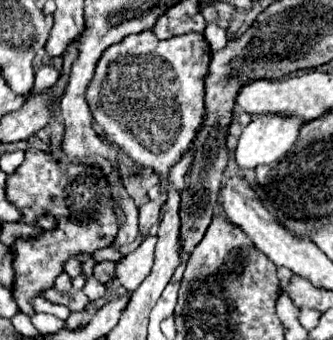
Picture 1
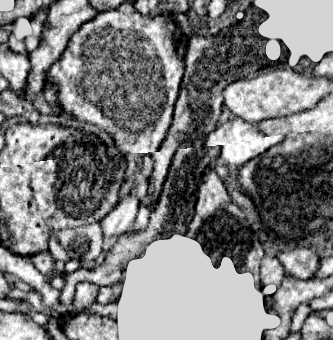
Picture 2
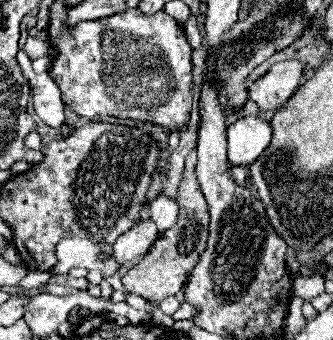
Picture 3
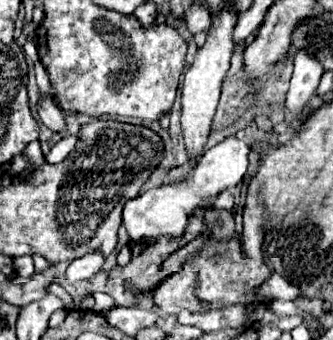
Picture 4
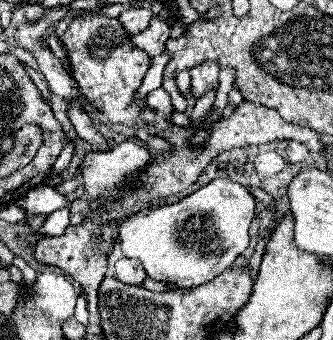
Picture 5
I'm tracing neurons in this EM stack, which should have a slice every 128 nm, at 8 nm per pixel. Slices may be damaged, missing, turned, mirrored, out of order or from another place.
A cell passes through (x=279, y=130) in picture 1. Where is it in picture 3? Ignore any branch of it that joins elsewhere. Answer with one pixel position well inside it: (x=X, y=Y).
(x=248, y=138)

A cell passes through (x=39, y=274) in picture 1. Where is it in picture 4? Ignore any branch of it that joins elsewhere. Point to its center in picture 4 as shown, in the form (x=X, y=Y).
(x=65, y=210)

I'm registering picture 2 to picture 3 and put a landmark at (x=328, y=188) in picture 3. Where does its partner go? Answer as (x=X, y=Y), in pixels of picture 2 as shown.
(x=311, y=207)

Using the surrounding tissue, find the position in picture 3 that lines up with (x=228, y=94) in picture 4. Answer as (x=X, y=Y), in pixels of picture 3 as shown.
(x=232, y=80)

